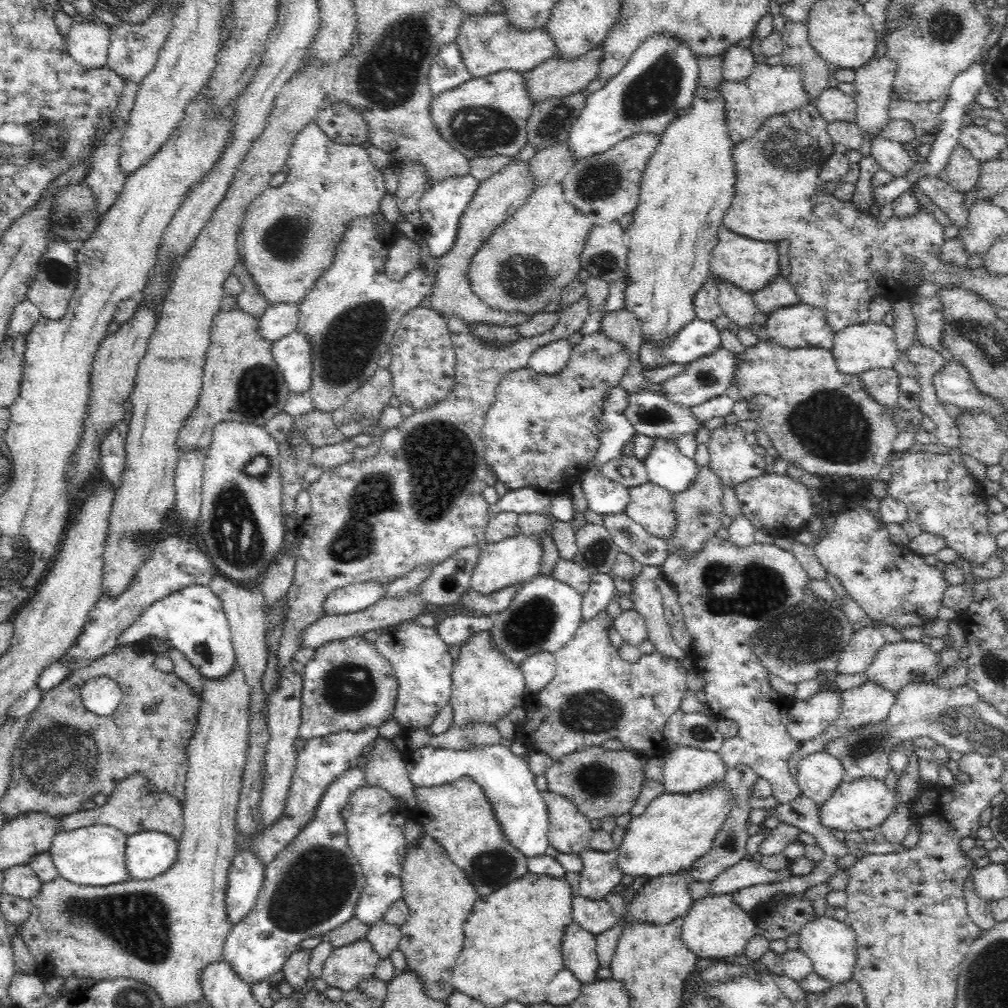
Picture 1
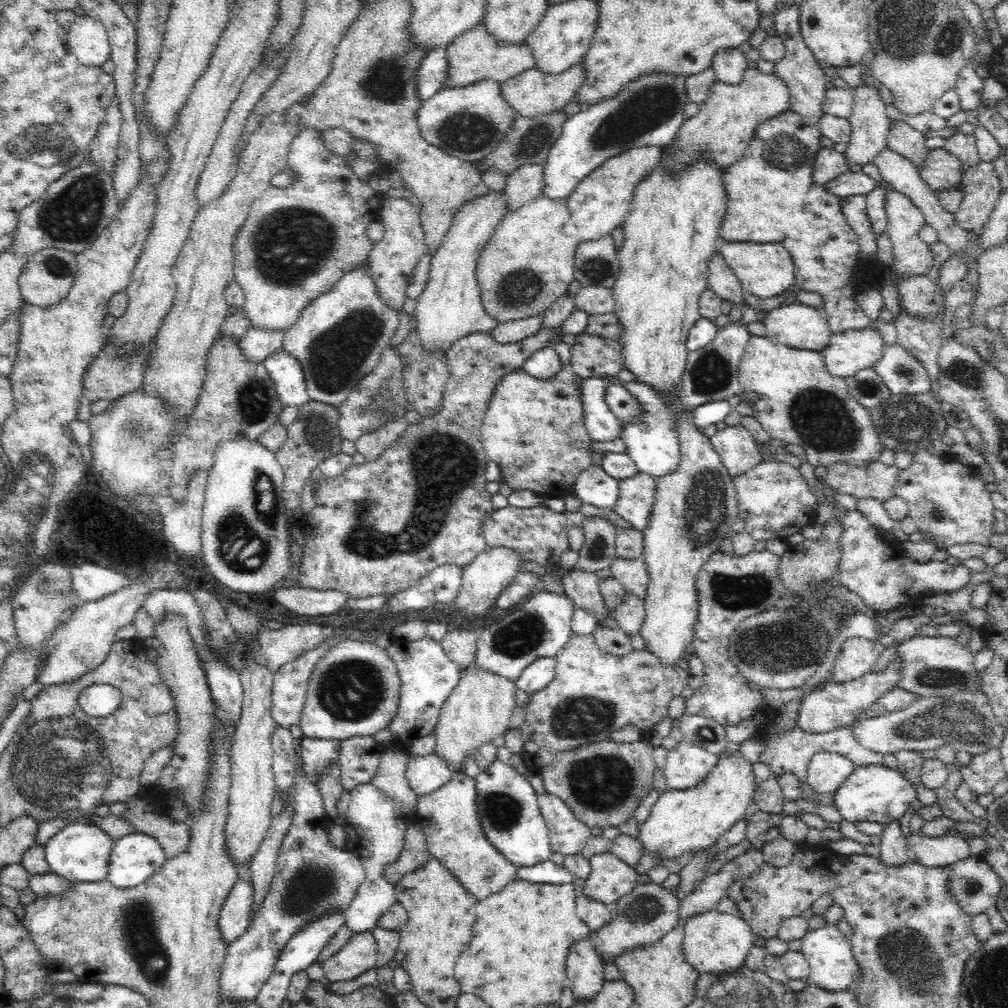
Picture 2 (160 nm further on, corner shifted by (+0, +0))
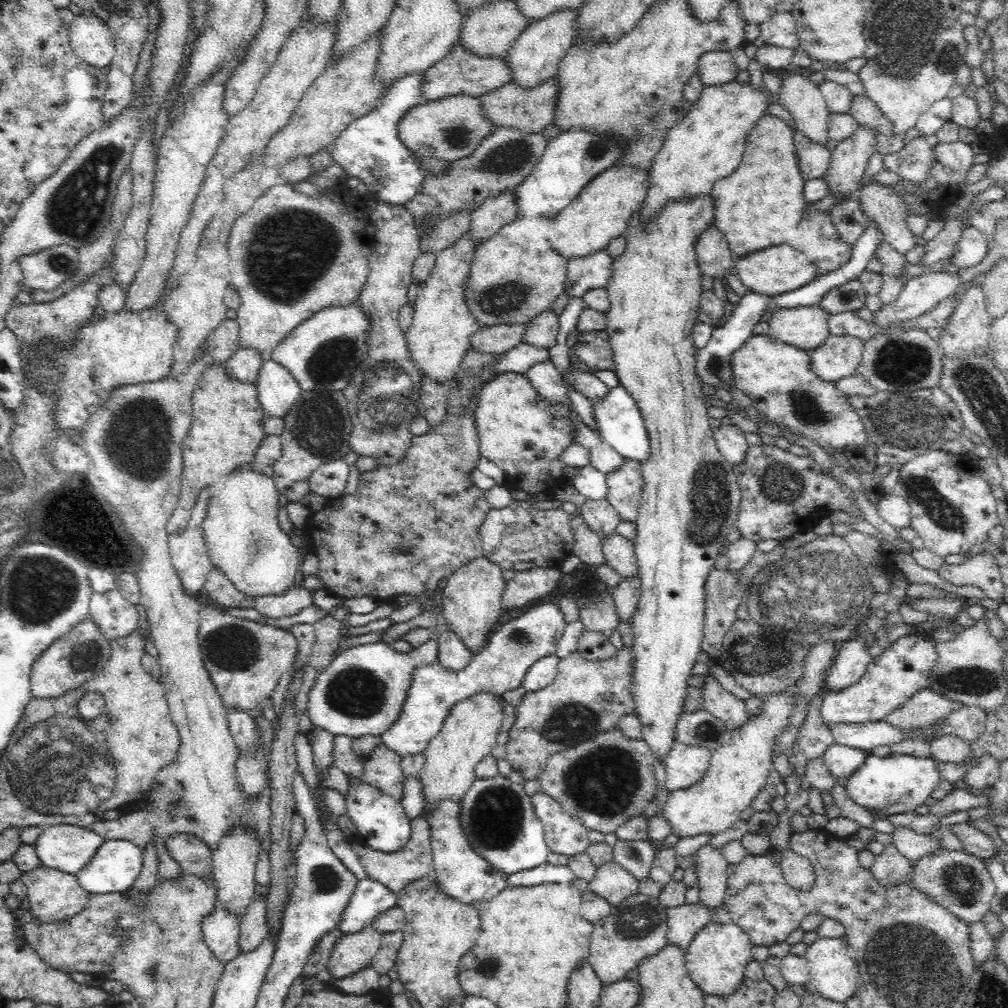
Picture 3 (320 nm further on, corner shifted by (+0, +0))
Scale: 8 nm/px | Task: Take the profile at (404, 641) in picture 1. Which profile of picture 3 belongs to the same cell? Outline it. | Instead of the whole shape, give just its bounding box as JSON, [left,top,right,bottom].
[380,602,565,757]

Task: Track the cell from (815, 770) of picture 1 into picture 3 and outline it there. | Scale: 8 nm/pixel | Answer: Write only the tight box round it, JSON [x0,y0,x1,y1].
[824,743,866,778]

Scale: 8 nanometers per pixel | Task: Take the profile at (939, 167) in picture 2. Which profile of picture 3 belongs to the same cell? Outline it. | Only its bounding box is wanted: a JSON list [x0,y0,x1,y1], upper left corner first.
[883,137,935,183]

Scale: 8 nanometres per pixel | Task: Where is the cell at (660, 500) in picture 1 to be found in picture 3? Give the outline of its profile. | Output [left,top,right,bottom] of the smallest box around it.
[606,458,644,522]

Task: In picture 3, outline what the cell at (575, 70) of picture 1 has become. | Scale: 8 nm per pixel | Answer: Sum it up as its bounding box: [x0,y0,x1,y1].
[479,77,559,134]

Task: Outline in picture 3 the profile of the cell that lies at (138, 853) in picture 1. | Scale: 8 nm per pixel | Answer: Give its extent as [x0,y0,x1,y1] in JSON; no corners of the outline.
[76,840,142,894]

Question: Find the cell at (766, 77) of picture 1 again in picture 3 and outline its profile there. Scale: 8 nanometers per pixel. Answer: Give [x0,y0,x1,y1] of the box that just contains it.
[642,81,768,224]

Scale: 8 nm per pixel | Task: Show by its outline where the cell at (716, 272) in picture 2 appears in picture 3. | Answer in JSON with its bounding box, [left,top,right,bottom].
[695,224,736,278]

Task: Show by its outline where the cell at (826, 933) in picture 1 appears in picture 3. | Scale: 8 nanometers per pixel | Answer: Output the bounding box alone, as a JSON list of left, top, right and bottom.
[803,938,858,1003]

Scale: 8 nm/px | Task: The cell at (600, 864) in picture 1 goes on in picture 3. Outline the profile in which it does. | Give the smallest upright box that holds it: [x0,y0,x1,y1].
[587,861,638,907]

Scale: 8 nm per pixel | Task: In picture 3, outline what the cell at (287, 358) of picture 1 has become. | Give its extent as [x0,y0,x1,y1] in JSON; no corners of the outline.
[255,358,302,419]

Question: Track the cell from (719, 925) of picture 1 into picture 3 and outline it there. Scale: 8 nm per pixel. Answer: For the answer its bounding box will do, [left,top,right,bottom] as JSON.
[685,921,752,998]

